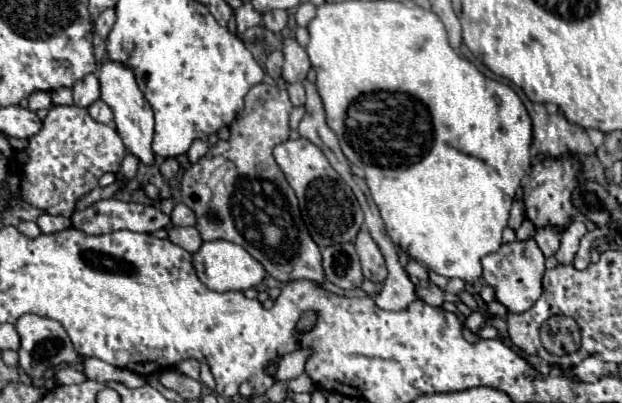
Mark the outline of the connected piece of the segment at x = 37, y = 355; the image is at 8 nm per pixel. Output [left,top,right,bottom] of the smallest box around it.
[16,314,86,378]

